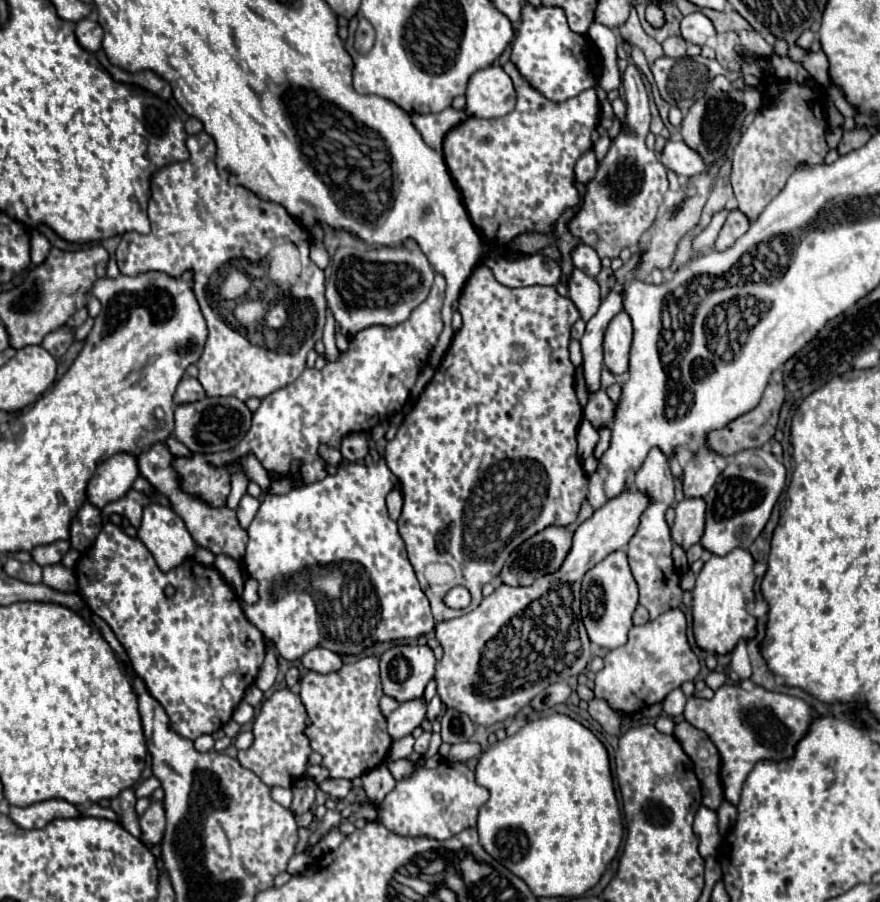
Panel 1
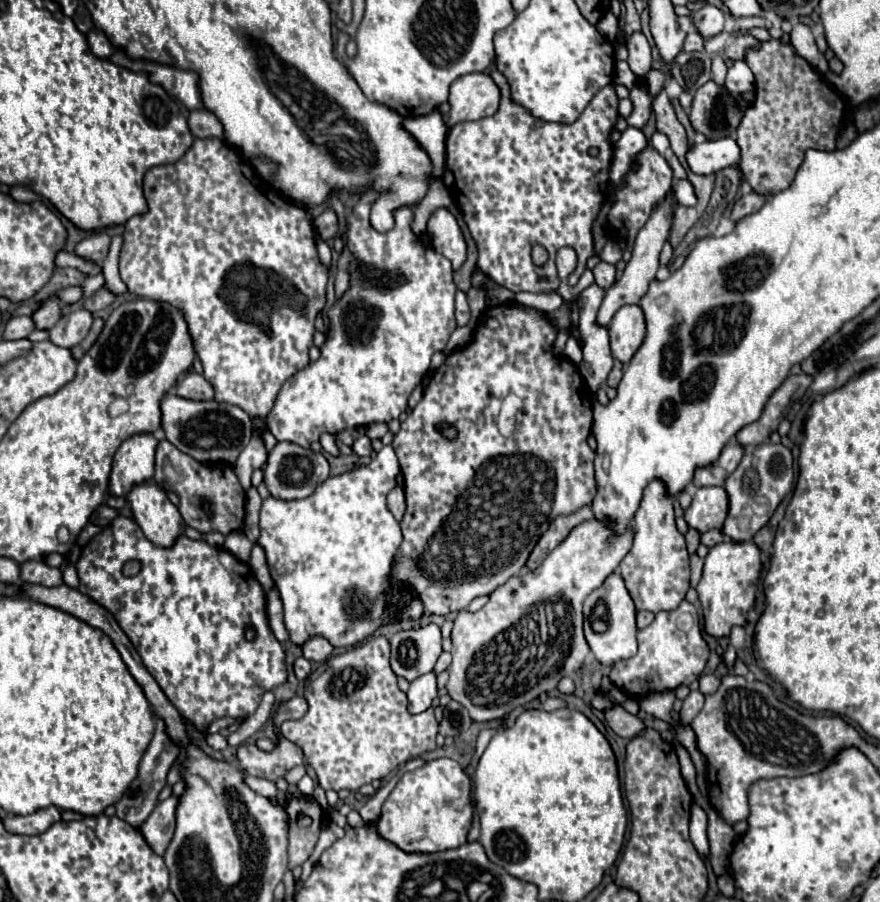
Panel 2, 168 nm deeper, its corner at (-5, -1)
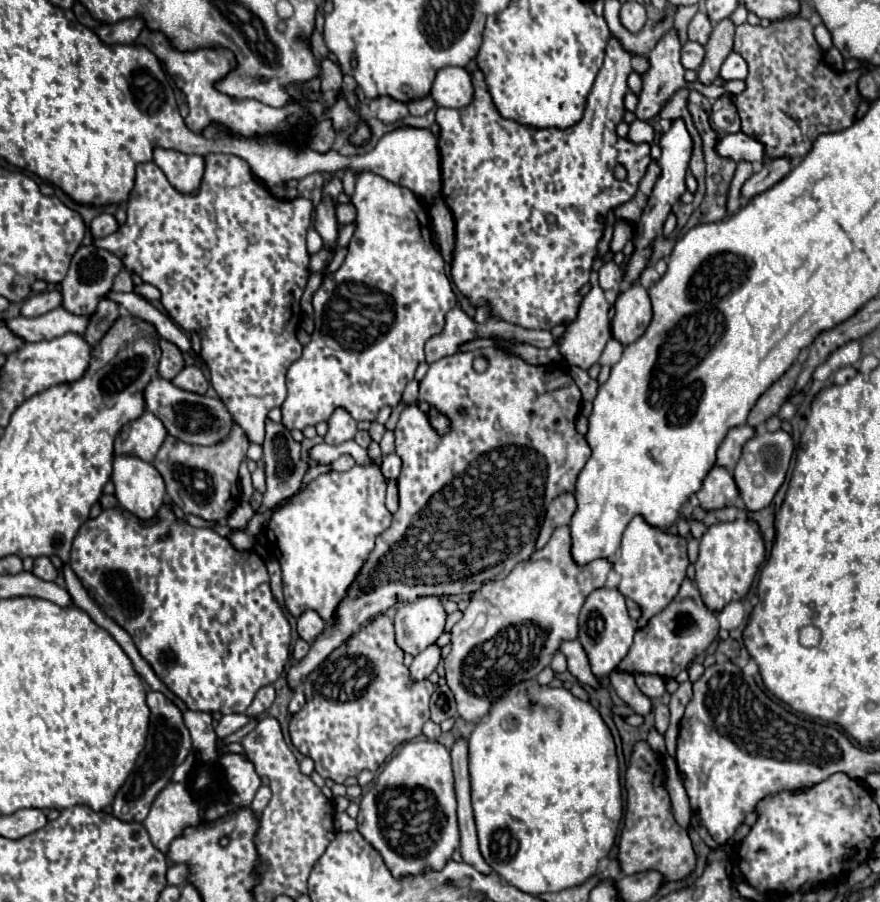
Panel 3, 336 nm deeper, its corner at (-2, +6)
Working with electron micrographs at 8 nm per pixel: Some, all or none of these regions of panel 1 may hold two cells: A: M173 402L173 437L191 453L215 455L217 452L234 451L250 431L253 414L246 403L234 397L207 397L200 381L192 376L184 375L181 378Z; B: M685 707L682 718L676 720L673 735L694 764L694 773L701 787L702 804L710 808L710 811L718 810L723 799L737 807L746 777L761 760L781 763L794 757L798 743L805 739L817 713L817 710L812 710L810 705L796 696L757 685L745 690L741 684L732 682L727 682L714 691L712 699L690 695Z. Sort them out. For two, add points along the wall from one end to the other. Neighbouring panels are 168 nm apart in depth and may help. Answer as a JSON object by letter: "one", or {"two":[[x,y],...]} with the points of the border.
{"A":{"two":[[207,397],[191,401],[175,405]]},"B":{"two":[[682,718],[701,729],[717,750],[720,762],[718,781],[721,785],[723,798]]}}

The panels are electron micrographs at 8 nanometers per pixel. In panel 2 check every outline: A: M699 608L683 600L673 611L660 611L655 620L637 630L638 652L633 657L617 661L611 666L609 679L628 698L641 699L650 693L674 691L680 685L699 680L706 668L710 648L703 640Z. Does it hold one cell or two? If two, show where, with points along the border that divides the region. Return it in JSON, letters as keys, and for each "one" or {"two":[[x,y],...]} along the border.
{"A":"one"}

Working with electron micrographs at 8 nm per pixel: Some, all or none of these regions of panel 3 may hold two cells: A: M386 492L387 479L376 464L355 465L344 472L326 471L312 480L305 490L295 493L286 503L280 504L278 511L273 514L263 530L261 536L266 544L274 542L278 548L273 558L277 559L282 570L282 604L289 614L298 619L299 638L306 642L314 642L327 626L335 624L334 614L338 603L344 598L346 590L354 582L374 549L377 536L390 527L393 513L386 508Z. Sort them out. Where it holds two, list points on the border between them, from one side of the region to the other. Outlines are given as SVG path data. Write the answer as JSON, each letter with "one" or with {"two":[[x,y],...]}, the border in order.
{"A":{"two":[[297,618],[306,609],[313,609],[327,625]]}}

